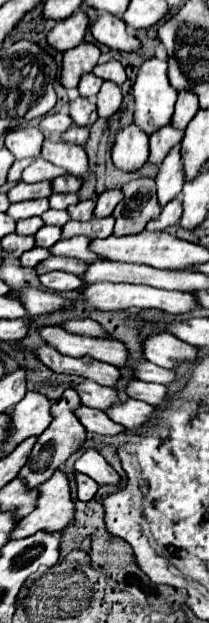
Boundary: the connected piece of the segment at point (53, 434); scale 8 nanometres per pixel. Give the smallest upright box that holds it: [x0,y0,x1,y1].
[20,389,86,487]

